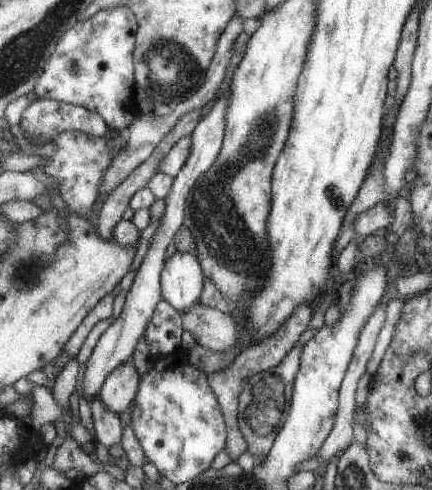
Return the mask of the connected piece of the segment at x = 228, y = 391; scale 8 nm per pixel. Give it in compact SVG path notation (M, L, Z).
M307 304L301 305L293 314L285 321L278 331L273 333L270 337L262 339L259 343L254 343L249 347L242 347L241 351L234 357L234 360L222 370L208 374L208 384L211 384L212 392L215 393L216 400L219 401L220 408L222 408L225 416L225 423L227 424L227 447L228 456L231 462L236 462L238 456L247 450L247 444L237 425L237 402L238 395L241 391L243 380L249 375L272 368L276 366L282 357L295 345L298 336L307 328L309 319L313 314L313 308Z

